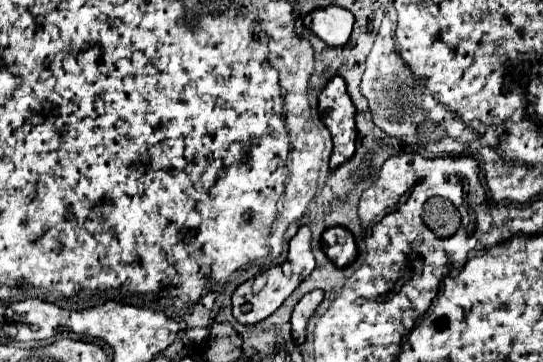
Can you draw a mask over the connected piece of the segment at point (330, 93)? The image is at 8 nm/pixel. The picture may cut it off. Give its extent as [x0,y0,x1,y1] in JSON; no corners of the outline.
[318,75,356,169]

